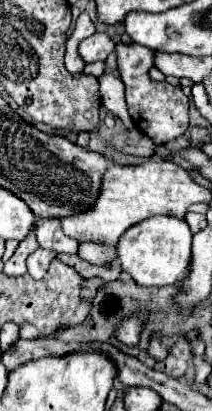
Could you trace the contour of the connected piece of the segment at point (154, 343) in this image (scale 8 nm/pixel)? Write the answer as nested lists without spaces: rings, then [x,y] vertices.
[[[153,338],[151,340],[151,348],[149,348],[149,356],[153,358],[153,360],[163,360],[165,356],[167,356],[167,348],[161,344],[161,340],[159,338]]]

